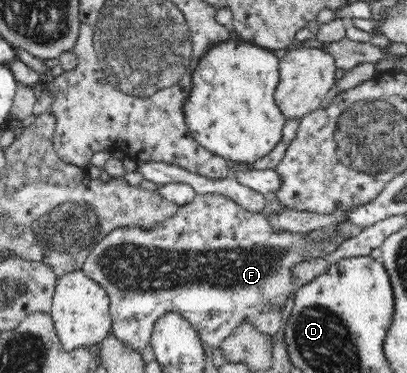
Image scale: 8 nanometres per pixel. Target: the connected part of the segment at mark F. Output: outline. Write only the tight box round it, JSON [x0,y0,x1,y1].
[83,194,359,353]

